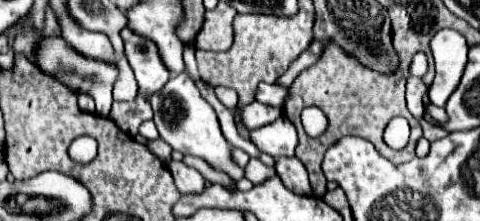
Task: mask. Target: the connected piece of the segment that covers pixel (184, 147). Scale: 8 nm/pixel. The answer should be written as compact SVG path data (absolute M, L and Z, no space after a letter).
M187 72L173 76L159 92L149 96L149 102L155 112L153 122L157 124L159 136L165 142L169 142L173 146L173 150L199 156L199 158L207 160L211 166L227 172L233 180L241 180L244 177L244 169L239 168L231 160L231 146L221 134L215 110L201 98L195 82L191 80L191 76Z

